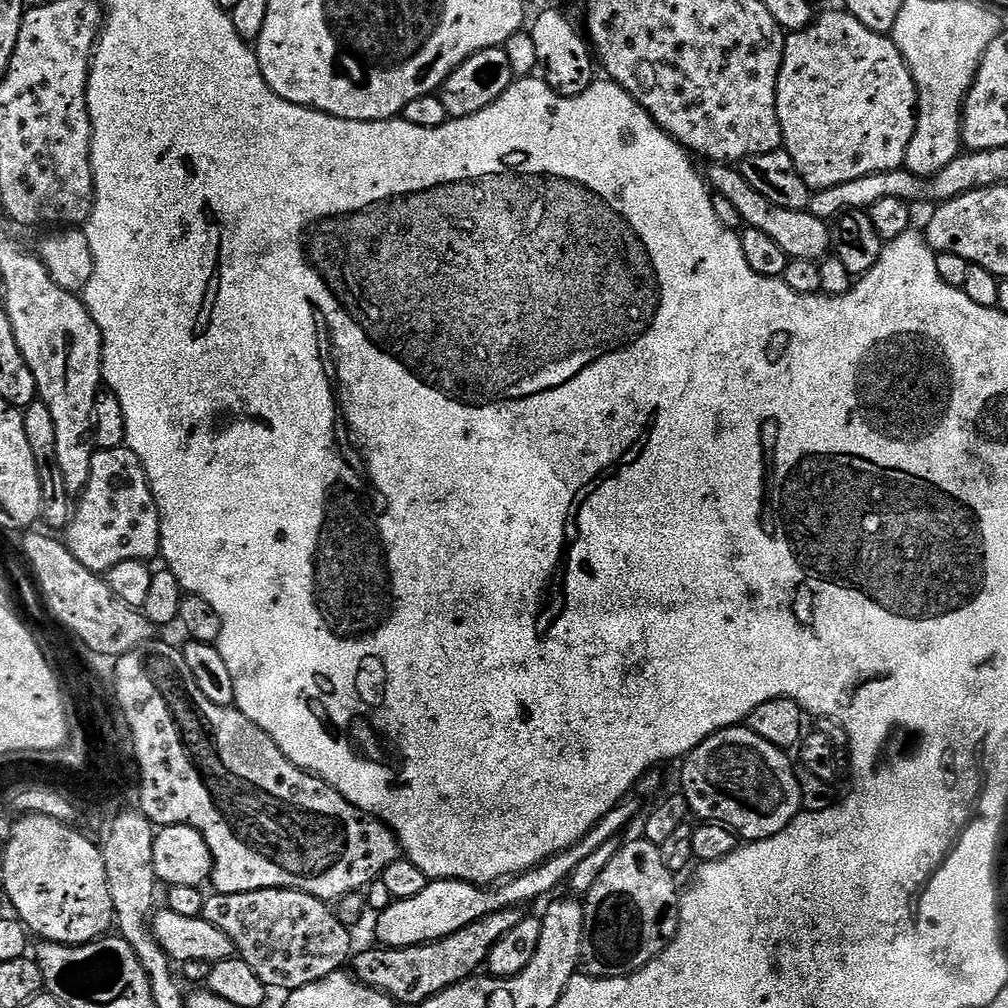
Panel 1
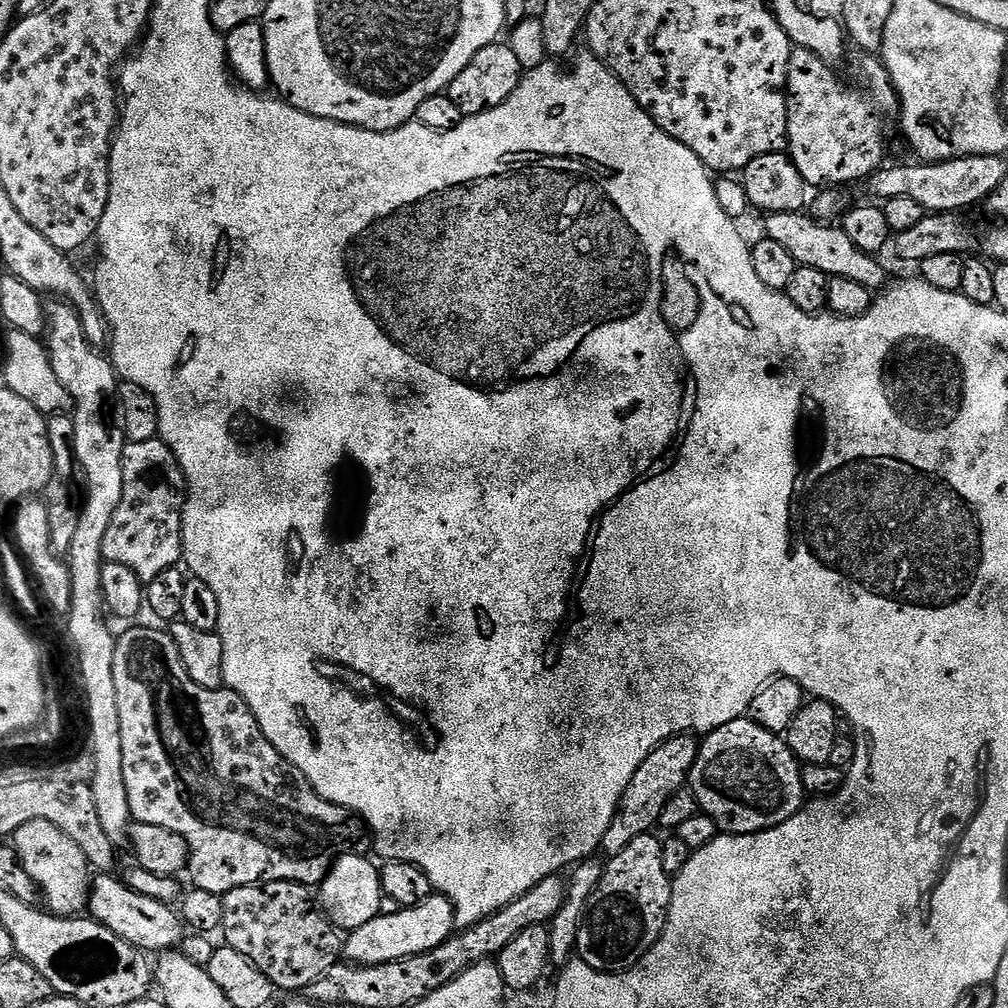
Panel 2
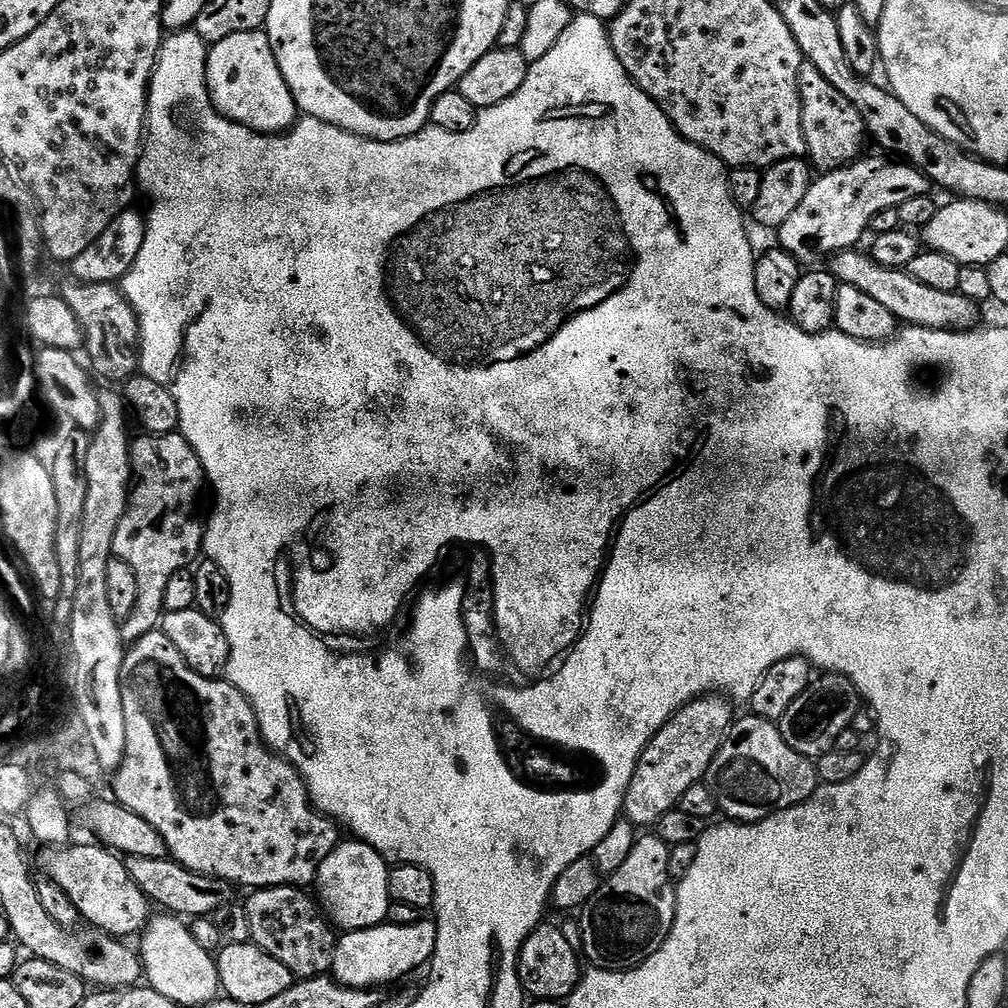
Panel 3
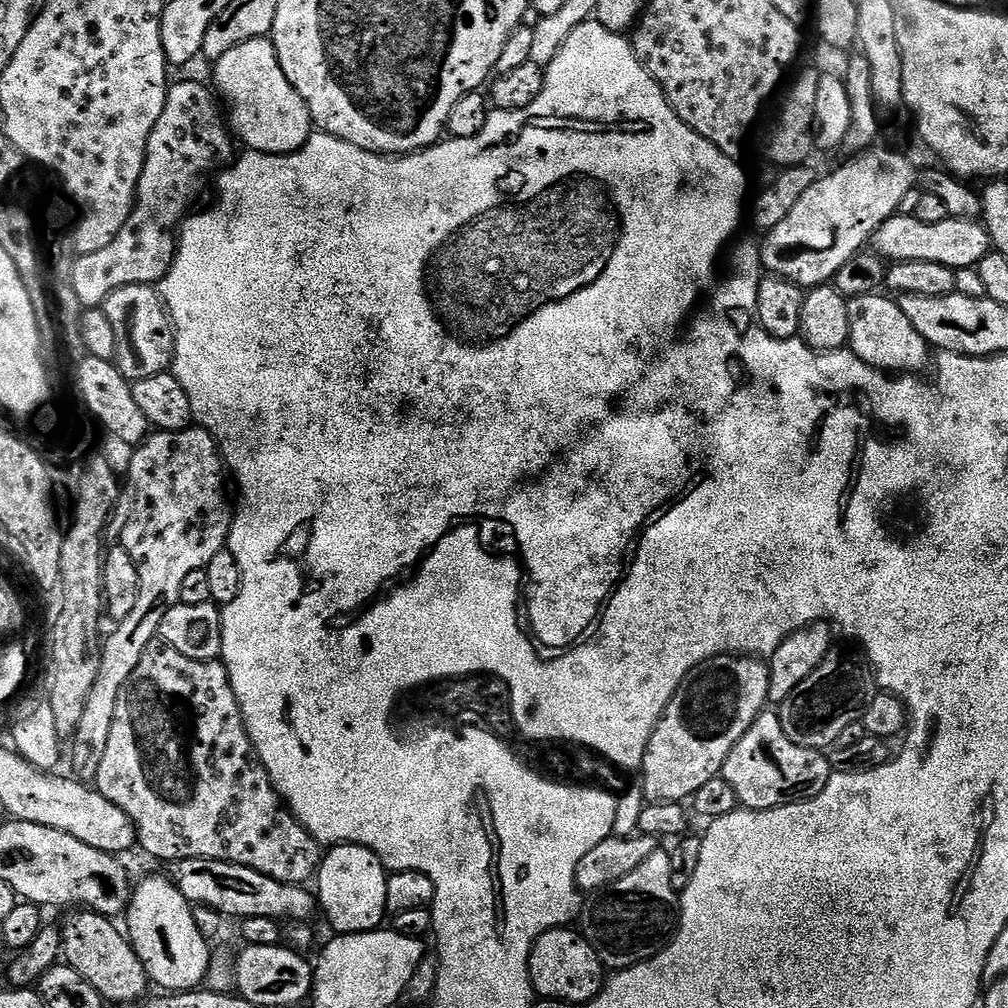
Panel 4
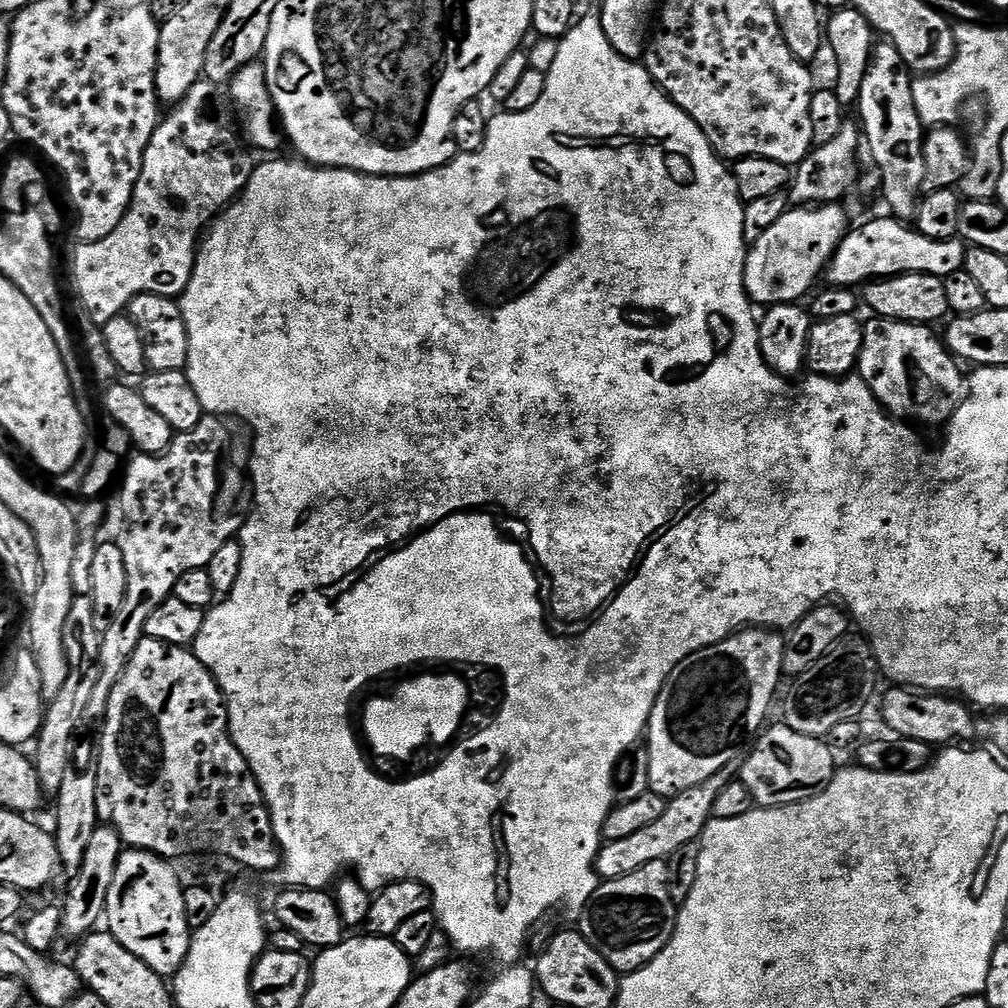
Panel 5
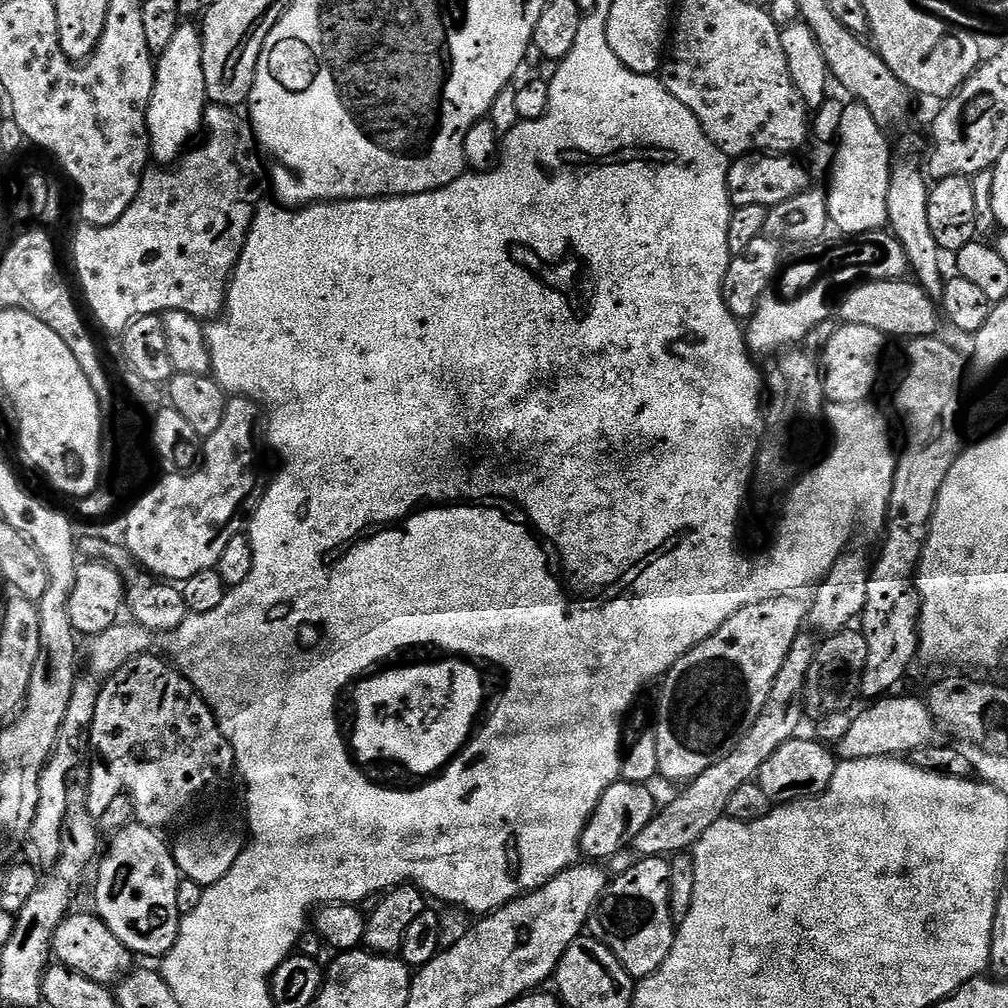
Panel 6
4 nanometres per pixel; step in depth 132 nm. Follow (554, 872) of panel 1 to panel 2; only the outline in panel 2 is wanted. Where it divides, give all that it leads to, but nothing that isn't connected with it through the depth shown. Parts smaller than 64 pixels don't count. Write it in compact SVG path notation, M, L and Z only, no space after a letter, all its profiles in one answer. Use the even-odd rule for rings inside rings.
M434 894L417 908L402 908L398 914L381 914L366 925L349 931L344 942L344 956L354 964L385 964L402 958L410 958L414 954L434 950L440 944L447 942L456 927L456 907L444 896Z

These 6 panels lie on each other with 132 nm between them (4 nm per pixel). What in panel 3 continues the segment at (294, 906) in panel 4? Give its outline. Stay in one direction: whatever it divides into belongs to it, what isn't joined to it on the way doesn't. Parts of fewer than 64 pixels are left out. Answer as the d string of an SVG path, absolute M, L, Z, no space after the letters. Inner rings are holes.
M126 856L123 857L123 861L130 878L134 878L138 890L142 890L142 894L148 897L153 905L161 904L164 907L161 909L167 910L177 918L211 917L220 907L233 903L233 885L213 876L192 872L171 858L159 860Z

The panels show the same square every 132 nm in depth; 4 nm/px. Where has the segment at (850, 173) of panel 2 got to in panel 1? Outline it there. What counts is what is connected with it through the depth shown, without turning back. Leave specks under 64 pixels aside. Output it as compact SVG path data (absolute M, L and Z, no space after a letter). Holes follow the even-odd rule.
M847 10L839 11L824 12L821 16L819 13L808 27L787 33L782 54L782 66L776 83L776 113L780 123L780 133L784 139L782 148L783 151L790 154L790 158L794 158L794 166L798 166L798 174L802 174L810 190L842 186L842 182L854 182L854 178L866 178L866 174L901 171L904 168L910 138L914 138L916 129L916 83L910 74L904 55L898 50L891 35L870 30L862 26L862 22L858 22L858 18L851 16Z

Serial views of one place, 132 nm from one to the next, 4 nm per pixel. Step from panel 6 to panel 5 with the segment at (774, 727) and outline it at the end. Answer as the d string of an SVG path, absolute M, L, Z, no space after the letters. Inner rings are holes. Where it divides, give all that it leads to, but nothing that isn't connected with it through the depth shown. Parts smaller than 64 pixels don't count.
M726 767L718 774L706 778L706 782L671 797L664 805L662 818L646 826L646 830L638 830L638 834L630 834L630 838L607 841L596 856L596 875L601 881L626 878L626 874L634 874L634 870L642 870L642 866L650 866L650 862L667 861L668 857L682 850L682 846L696 844L707 824L713 820L712 811L718 792L732 779L733 769Z

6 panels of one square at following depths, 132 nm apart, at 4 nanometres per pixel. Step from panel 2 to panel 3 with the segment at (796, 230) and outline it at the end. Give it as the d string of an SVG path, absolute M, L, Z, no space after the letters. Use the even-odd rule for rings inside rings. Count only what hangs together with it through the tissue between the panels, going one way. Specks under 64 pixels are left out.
M849 250L837 252L830 260L830 271L840 284L849 284L862 294L870 294L879 304L886 306L890 314L896 316L901 325L914 328L929 328L943 332L970 332L977 327L976 320L982 312L981 305L975 304L970 298L961 296L959 292L943 292L930 286L922 286L907 271L898 268L880 268L878 262L872 260L867 251Z

